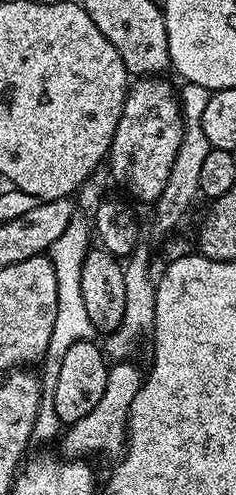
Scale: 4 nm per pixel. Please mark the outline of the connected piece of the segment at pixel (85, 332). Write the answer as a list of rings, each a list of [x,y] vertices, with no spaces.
[[[72,219],[65,233],[61,233],[57,241],[53,241],[49,252],[53,273],[57,273],[57,321],[53,321],[53,337],[49,337],[49,349],[41,360],[41,379],[48,388],[57,385],[57,376],[61,374],[61,361],[65,361],[65,353],[69,353],[69,348],[77,341],[94,340],[97,335],[93,321],[89,321],[89,312],[85,310],[85,301],[81,297],[81,265],[92,246],[91,241],[93,242],[88,224],[86,227],[81,219]]]

